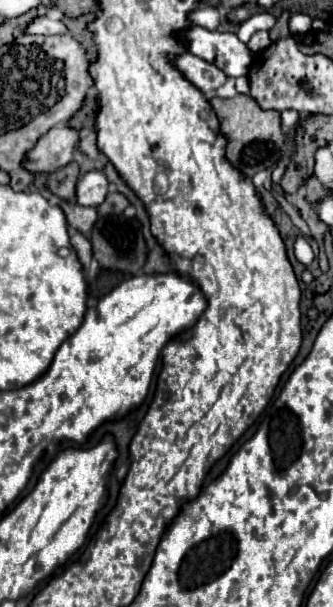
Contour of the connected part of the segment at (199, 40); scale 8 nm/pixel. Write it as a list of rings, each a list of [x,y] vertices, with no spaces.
[[[192,27],[184,33],[188,39],[188,51],[204,61],[220,67],[228,77],[248,75],[252,55],[246,43],[242,43],[236,33],[208,31],[204,27]]]

